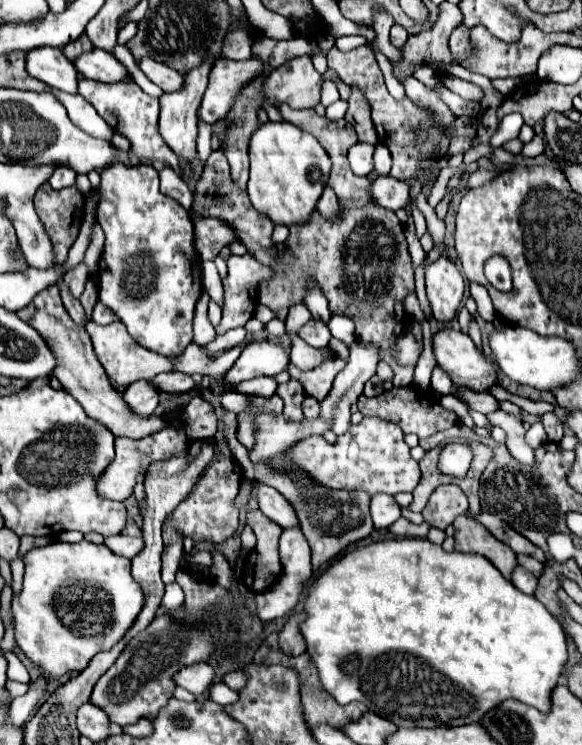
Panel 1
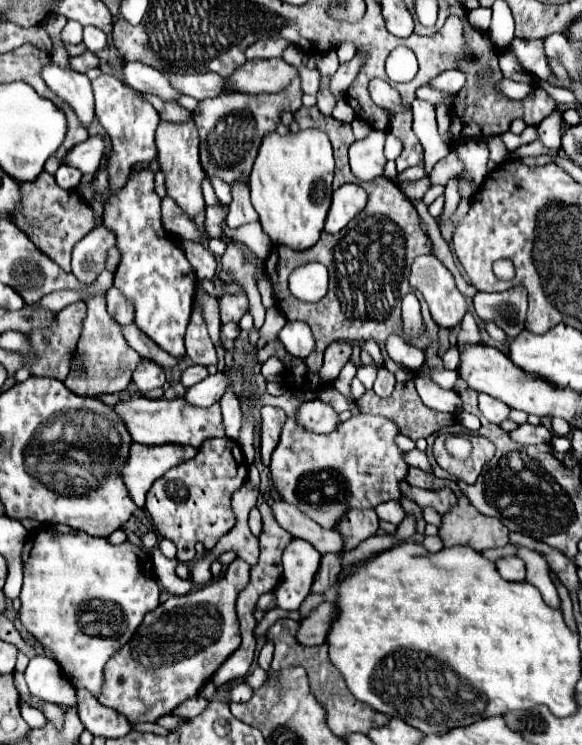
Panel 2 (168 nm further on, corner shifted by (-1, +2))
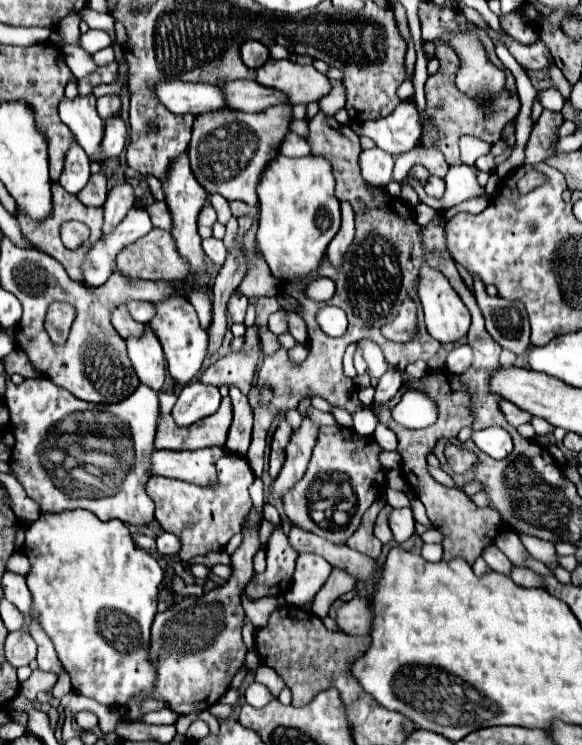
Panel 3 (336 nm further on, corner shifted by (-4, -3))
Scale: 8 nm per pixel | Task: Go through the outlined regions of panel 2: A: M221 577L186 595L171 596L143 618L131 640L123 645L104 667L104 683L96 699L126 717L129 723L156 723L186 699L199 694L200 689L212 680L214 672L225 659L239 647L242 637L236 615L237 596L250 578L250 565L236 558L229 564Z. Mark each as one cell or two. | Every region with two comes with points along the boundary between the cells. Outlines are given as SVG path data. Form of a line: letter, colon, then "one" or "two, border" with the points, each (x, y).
A: one

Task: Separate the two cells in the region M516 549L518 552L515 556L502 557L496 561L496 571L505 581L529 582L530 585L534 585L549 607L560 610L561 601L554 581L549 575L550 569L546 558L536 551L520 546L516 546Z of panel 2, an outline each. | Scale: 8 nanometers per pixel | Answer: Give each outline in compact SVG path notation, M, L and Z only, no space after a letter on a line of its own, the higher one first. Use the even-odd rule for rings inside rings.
M516 546L516 549L518 552L515 556L523 560L527 568L526 582L534 585L540 591L549 607L560 610L562 608L561 601L554 581L549 575L550 569L546 563L546 558L537 554L536 551L520 546Z
M506 556L496 561L496 567L499 575L505 581L526 582L527 568L525 562L517 556Z

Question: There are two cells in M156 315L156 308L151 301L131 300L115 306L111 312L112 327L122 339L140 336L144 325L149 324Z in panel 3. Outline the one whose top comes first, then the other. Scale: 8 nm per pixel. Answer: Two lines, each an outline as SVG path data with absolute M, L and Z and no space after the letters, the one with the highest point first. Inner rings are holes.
M131 300L125 305L132 318L142 325L149 324L156 315L155 305L151 301Z
M119 304L113 308L111 324L122 339L129 338L129 336L140 336L144 328L144 325L132 318L125 304Z

